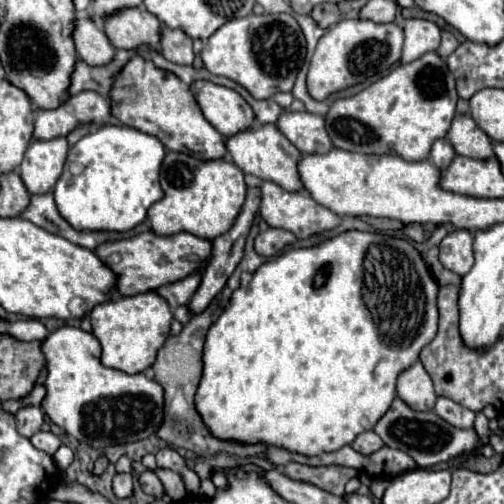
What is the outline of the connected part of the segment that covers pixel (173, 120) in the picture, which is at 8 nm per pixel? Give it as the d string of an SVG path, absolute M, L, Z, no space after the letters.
M134 55L122 71L114 75L110 89L110 115L122 125L158 137L168 151L190 153L198 159L222 159L226 155L224 137L204 119L190 87L174 73L158 69L142 55Z

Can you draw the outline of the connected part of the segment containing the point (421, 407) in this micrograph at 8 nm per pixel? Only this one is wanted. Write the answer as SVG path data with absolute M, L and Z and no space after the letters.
M416 361L398 377L396 393L414 411L430 411L436 403L432 379L420 361Z

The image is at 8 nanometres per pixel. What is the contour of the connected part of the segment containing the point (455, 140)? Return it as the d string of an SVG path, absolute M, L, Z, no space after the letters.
M456 115L446 137L458 155L472 159L490 159L494 155L490 137L476 125L470 115Z

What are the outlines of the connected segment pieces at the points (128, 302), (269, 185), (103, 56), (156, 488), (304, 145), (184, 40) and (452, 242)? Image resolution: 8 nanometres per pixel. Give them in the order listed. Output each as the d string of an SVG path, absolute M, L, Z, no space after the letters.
M146 291L134 297L118 297L96 305L90 313L92 333L102 343L102 363L124 373L140 373L154 363L158 349L170 333L172 309L156 291Z
M262 181L260 185L260 215L264 221L268 221L270 227L292 231L300 239L306 239L320 231L328 231L340 223L340 217L336 213L314 203L314 199L306 191L286 191L272 181Z
M78 17L74 21L74 47L82 61L88 65L106 65L114 57L114 47L106 41L106 35L88 17Z
M144 471L144 473L140 473L138 481L140 481L144 493L148 493L148 495L152 495L152 497L156 497L156 499L160 499L160 497L164 495L164 487L162 487L162 483L160 483L160 479L156 477L154 471Z
M284 109L276 127L300 153L328 153L332 149L332 141L324 129L324 117L320 115Z
M162 25L160 27L160 51L166 59L180 65L192 65L194 61L192 39L182 29L170 29Z
M464 229L448 233L440 243L440 263L456 275L464 277L474 265L472 233Z

